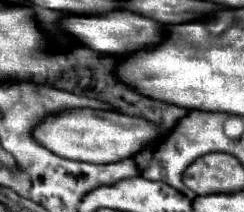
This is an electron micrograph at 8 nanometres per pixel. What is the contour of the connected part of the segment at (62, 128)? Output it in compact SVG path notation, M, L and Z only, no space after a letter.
M66 109L50 113L36 125L34 133L36 141L44 145L48 151L72 159L72 161L86 161L86 163L114 163L138 153L146 143L162 139L166 131L156 131L146 119L122 115L116 111L102 111L102 109Z

